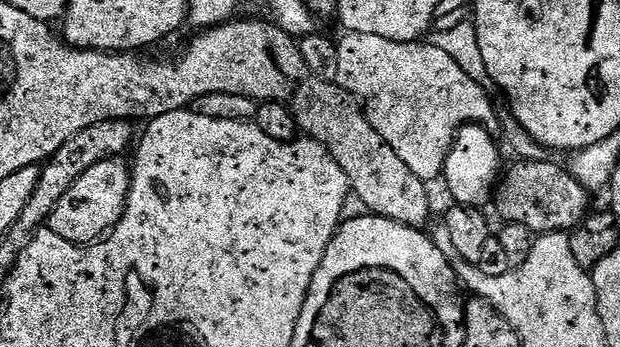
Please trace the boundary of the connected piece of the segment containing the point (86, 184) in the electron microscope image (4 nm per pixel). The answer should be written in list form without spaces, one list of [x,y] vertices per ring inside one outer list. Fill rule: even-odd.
[[[125,158],[105,159],[92,169],[88,169],[60,197],[56,209],[48,220],[49,230],[73,243],[89,245],[114,230],[124,212],[126,212],[126,198],[130,195],[130,176],[132,167]]]

